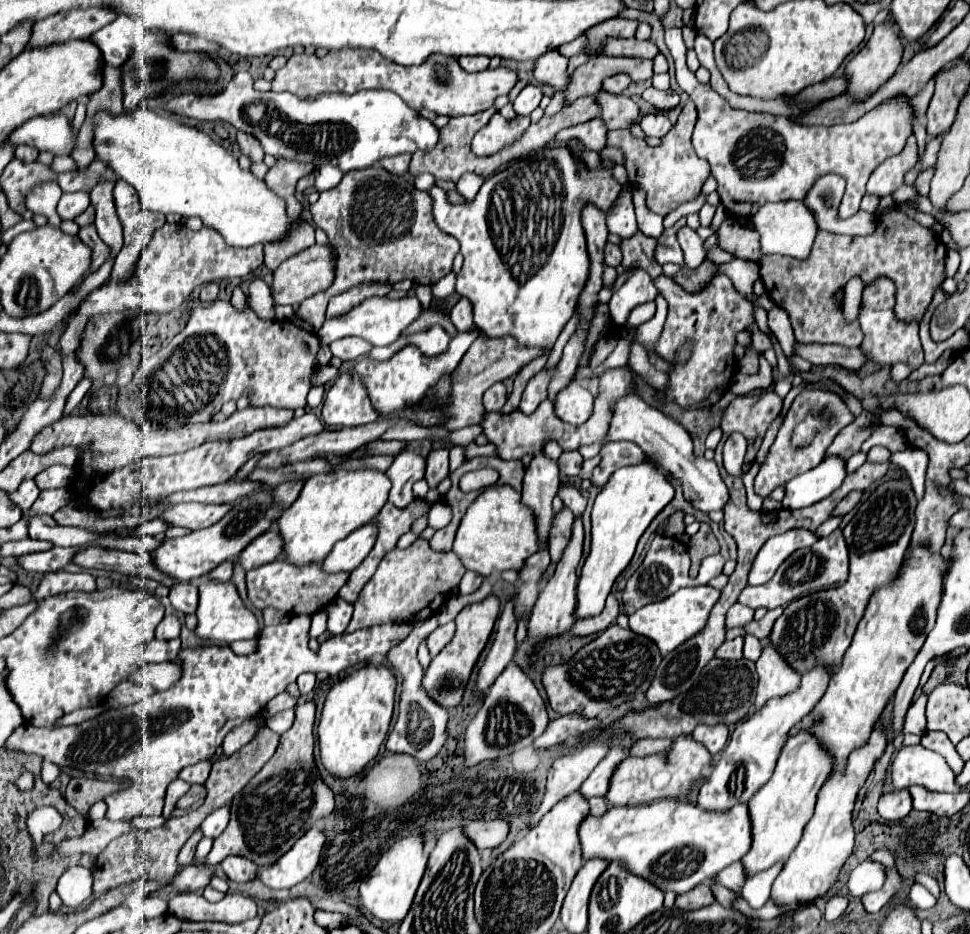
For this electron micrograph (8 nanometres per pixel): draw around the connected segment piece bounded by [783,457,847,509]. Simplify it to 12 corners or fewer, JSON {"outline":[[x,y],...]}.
{"outline":[[829,457],[785,483],[785,509],[829,497],[845,461]]}

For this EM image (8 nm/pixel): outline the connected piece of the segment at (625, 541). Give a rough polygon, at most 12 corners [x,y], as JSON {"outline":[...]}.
{"outline":[[655,459],[599,491],[577,617],[597,615],[673,499]]}

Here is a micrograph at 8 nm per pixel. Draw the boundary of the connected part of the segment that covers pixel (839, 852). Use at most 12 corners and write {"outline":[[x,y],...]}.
{"outline":[[865,745],[823,783],[773,883],[779,905],[817,901],[853,851],[853,807],[887,747]]}

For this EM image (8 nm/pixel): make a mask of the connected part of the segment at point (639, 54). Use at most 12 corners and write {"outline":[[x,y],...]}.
{"outline":[[609,39],[605,55],[655,59],[651,41]]}

